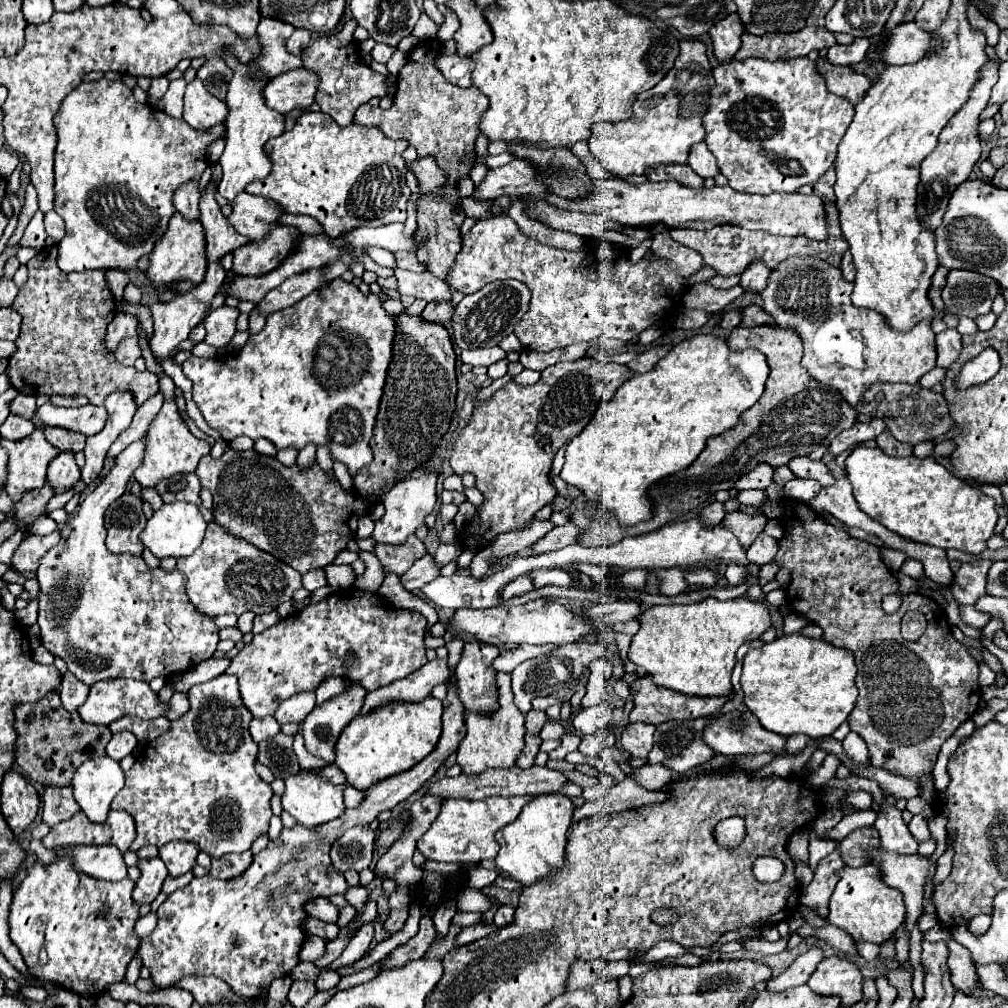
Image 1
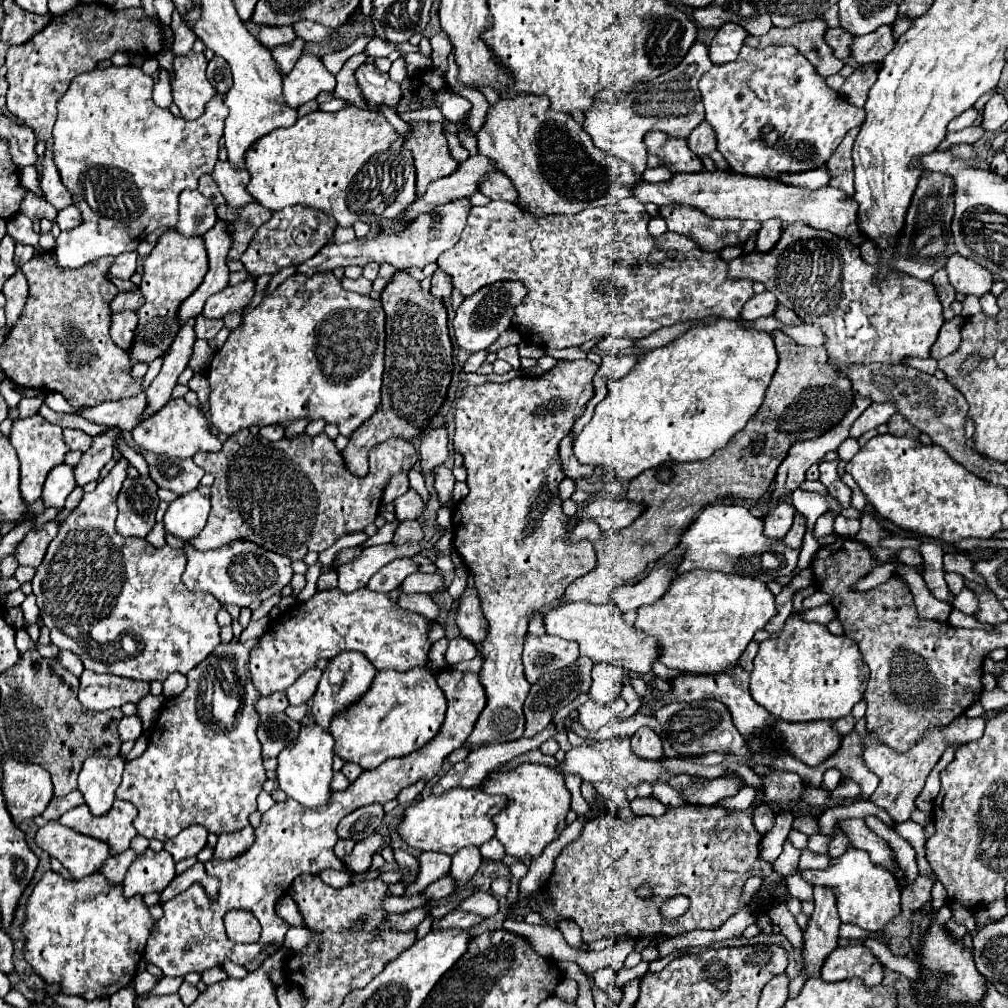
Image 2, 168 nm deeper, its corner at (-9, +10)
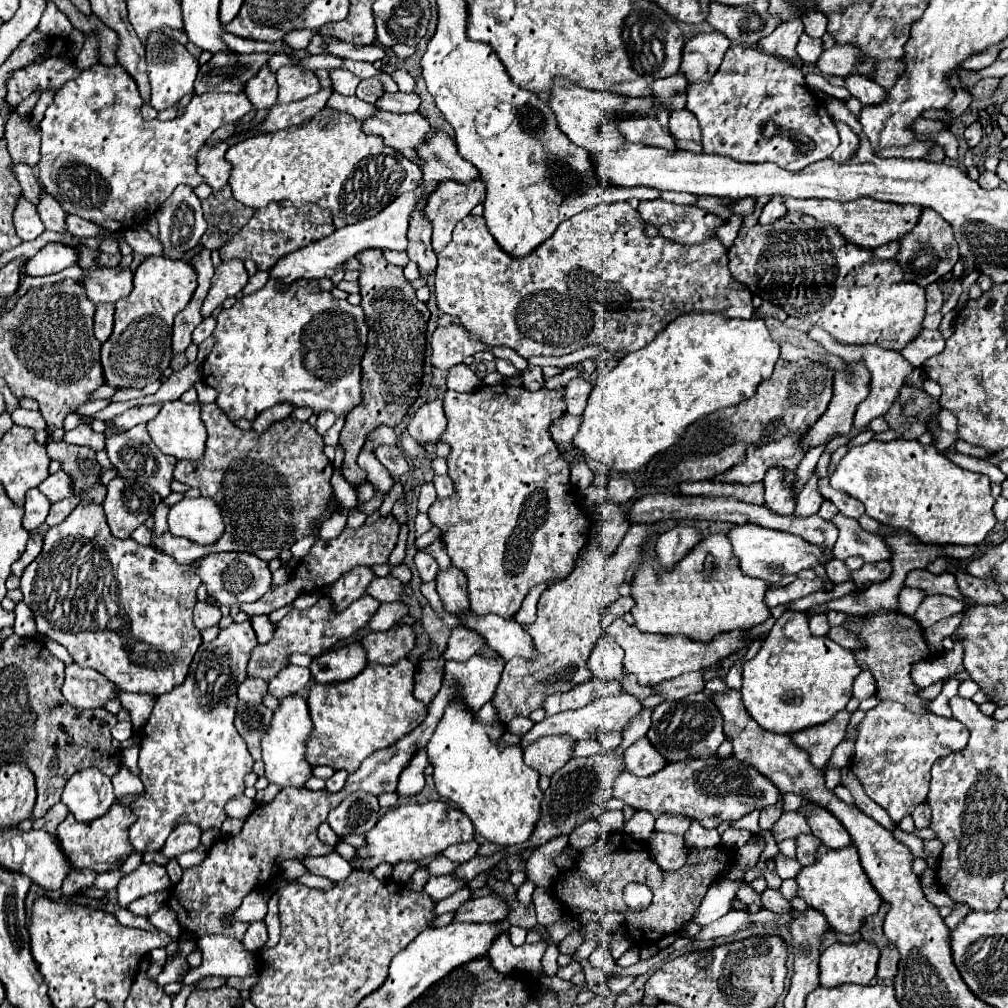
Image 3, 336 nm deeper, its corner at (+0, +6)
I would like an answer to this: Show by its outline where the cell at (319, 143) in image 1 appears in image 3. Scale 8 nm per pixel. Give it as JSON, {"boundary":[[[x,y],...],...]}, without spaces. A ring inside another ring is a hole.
{"boundary":[[[323,108],[315,118],[305,120],[305,124],[293,126],[289,130],[279,130],[277,134],[259,134],[247,138],[227,150],[225,158],[233,170],[229,184],[233,188],[233,198],[249,208],[263,208],[275,200],[307,200],[331,210],[333,216],[343,218],[347,224],[361,222],[379,214],[395,198],[411,192],[421,182],[421,168],[409,162],[399,150],[393,150],[383,142],[383,138],[367,136],[361,130],[361,122],[351,114]]]}

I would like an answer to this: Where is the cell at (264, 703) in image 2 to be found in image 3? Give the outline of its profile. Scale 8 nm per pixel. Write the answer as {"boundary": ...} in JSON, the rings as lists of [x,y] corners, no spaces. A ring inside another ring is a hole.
{"boundary":[[[245,678],[241,686],[237,686],[237,696],[239,700],[245,702],[263,702],[263,696],[267,692],[267,682],[261,678]]]}

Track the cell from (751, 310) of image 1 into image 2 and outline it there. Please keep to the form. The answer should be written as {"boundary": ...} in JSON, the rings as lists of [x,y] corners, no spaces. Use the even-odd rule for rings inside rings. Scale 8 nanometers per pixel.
{"boundary":[[[778,304],[778,308],[776,308],[774,316],[776,316],[782,324],[786,324],[786,326],[798,326],[798,324],[802,324],[802,320],[800,320],[792,310],[788,310],[786,306],[780,306],[780,304]]]}

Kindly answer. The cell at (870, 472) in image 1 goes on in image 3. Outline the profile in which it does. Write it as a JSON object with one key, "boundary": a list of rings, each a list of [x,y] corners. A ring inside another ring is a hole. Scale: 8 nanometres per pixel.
{"boundary":[[[871,440],[861,446],[849,448],[849,452],[841,458],[837,464],[831,486],[837,490],[843,490],[851,494],[853,498],[861,500],[865,506],[865,512],[887,526],[907,530],[913,536],[917,536],[925,544],[981,544],[985,536],[995,526],[995,514],[993,504],[995,498],[991,496],[989,478],[985,474],[969,472],[953,462],[949,462],[941,452],[935,450],[933,444],[923,446],[917,440]]]}

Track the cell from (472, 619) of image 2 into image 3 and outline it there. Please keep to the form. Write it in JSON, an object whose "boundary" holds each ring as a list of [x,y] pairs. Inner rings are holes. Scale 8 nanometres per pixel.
{"boundary":[[[451,566],[449,570],[439,570],[437,578],[437,592],[445,604],[445,610],[449,610],[451,614],[461,614],[465,612],[465,608],[469,608],[469,598],[467,598],[467,578],[461,570],[457,570],[455,566]]]}

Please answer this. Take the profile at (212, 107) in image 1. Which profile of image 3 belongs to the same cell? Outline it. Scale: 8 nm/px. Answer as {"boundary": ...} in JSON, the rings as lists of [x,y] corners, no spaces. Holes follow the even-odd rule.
{"boundary":[[[163,30],[149,32],[147,44],[145,44],[145,60],[149,68],[149,80],[151,80],[151,106],[155,110],[165,110],[167,106],[179,102],[185,94],[193,92],[193,82],[199,70],[199,62],[195,56],[187,52],[185,46],[165,36]]]}

